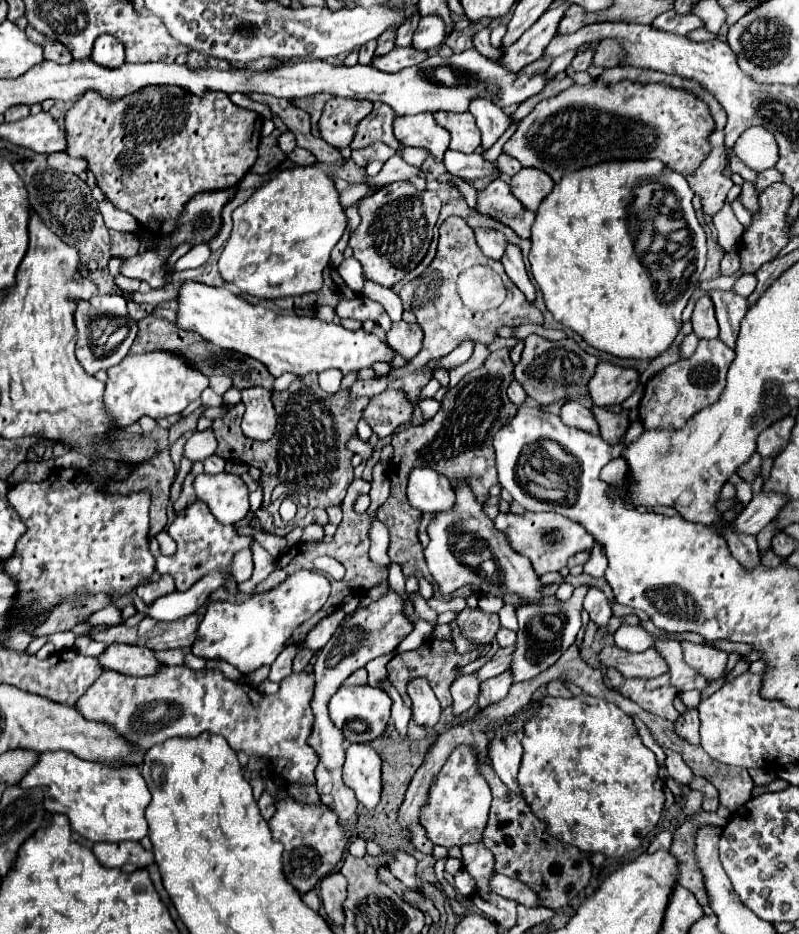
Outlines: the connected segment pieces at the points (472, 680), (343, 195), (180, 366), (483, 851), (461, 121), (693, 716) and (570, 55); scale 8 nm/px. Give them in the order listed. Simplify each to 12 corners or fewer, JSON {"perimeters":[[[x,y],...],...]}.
{"perimeters":[[[461,675],[451,685],[455,715],[475,705],[481,681]],[[334,179],[340,203],[346,209],[370,189],[367,184],[350,184]],[[165,351],[107,369],[105,405],[127,427],[167,419],[209,379]],[[483,843],[461,847],[463,867],[491,893],[495,859]],[[433,113],[451,133],[451,149],[473,153],[481,145],[471,113]],[[689,709],[675,721],[675,733],[691,745],[699,743],[699,715]],[[570,50],[553,59],[545,72],[551,78],[564,72],[578,50]]]}

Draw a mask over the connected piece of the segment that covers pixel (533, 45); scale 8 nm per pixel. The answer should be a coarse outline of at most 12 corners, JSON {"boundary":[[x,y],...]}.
{"boundary":[[569,3],[547,9],[499,61],[521,71],[557,33]]}

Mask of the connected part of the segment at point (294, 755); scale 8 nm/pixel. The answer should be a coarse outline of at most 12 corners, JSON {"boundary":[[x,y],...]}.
{"boundary":[[105,669],[75,707],[149,749],[219,733],[315,783],[315,677],[263,695],[221,669]]}

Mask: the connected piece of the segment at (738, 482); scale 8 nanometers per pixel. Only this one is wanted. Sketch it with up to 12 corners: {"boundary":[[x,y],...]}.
{"boundary":[[738,475],[729,481],[737,489],[736,496],[743,506],[753,497],[751,485]]}

